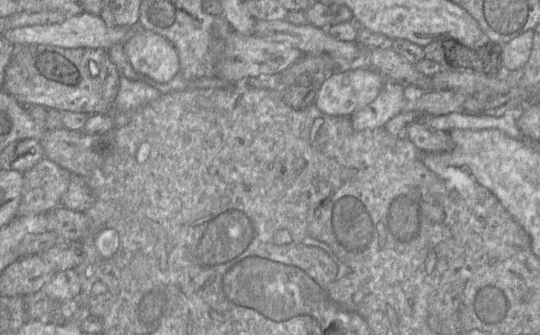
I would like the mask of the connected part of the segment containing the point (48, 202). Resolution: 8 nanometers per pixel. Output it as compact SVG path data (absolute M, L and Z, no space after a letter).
M43 158L23 174L22 199L17 216L48 213L60 205L67 191L71 172Z

